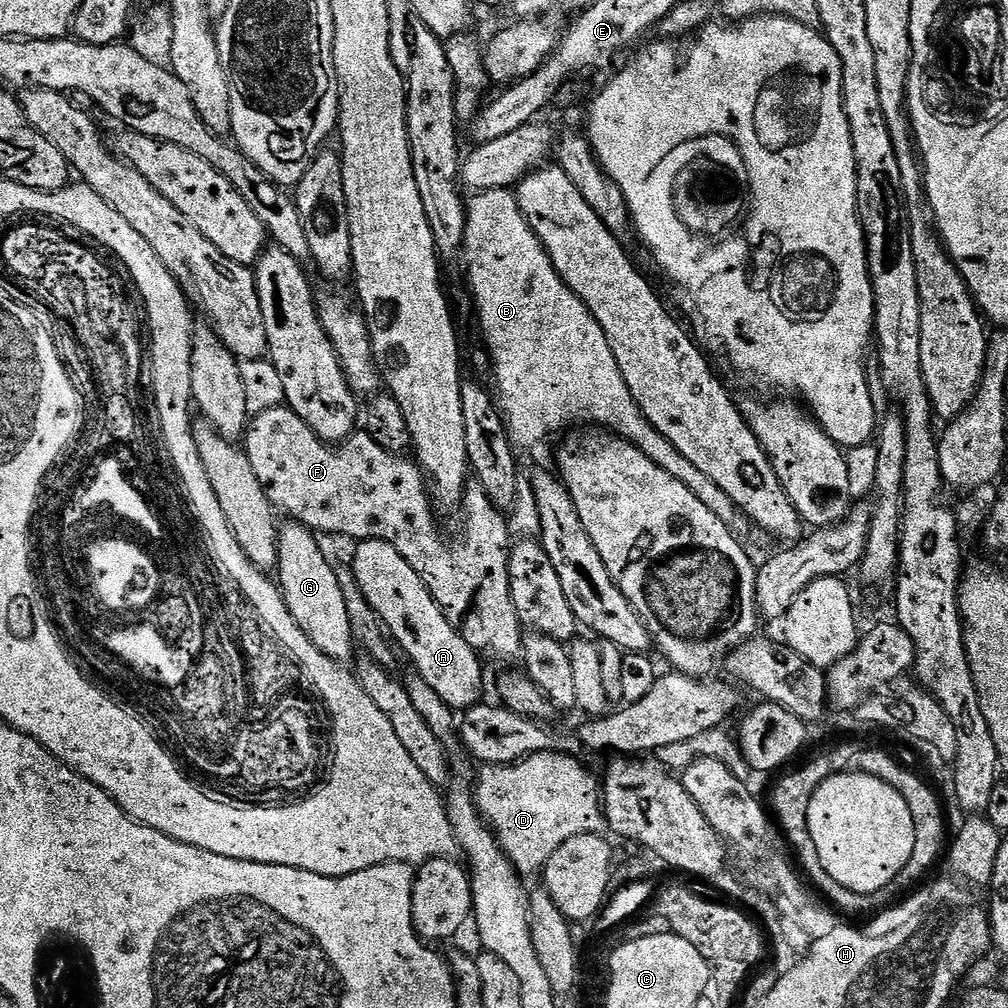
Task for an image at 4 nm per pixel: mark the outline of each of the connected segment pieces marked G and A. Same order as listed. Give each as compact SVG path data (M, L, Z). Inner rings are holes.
M288 522L280 529L278 546L278 587L284 593L284 601L294 614L294 622L331 660L348 662L354 656L354 641L350 630L350 618L346 614L346 602L342 602L342 586L334 574L332 564L320 549L317 533L311 532L305 524Z
M362 540L355 545L352 568L362 594L366 594L366 602L384 623L395 647L412 659L415 675L422 677L426 686L431 686L434 694L453 710L467 710L481 703L485 699L481 657L462 638L459 628L442 614L410 562L390 542Z

